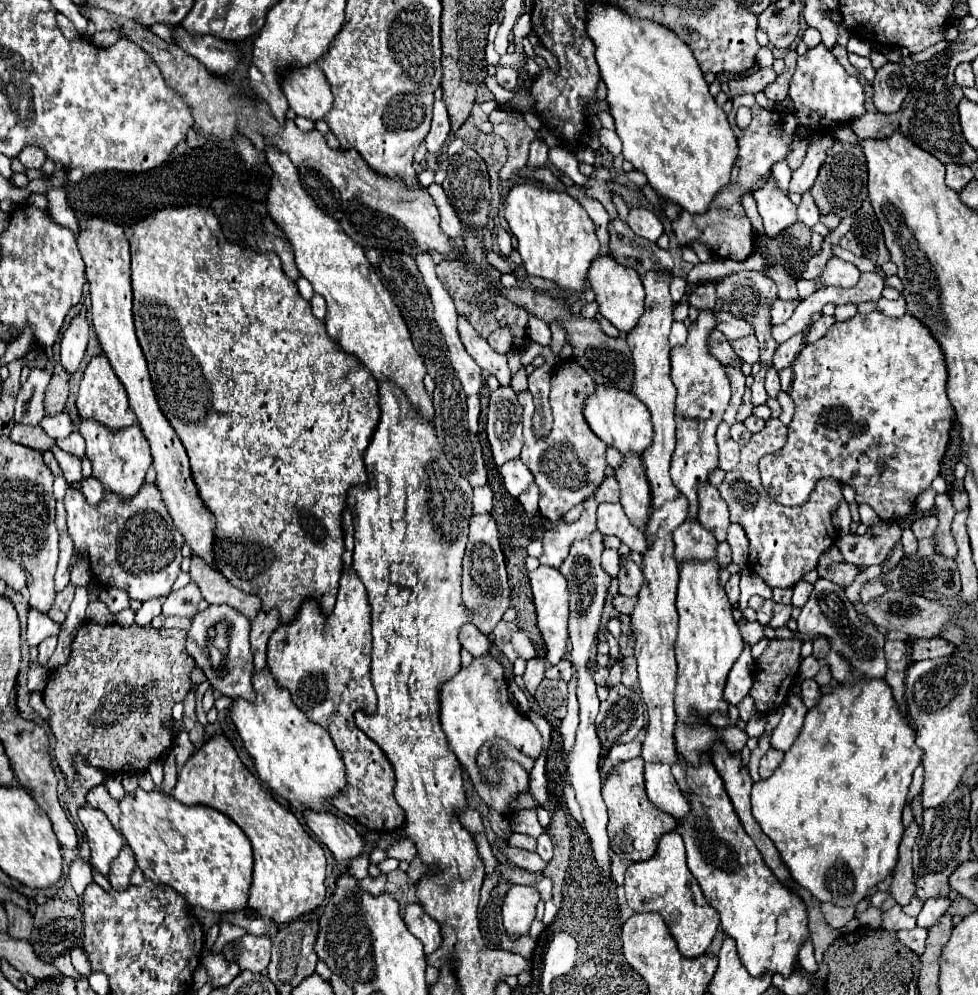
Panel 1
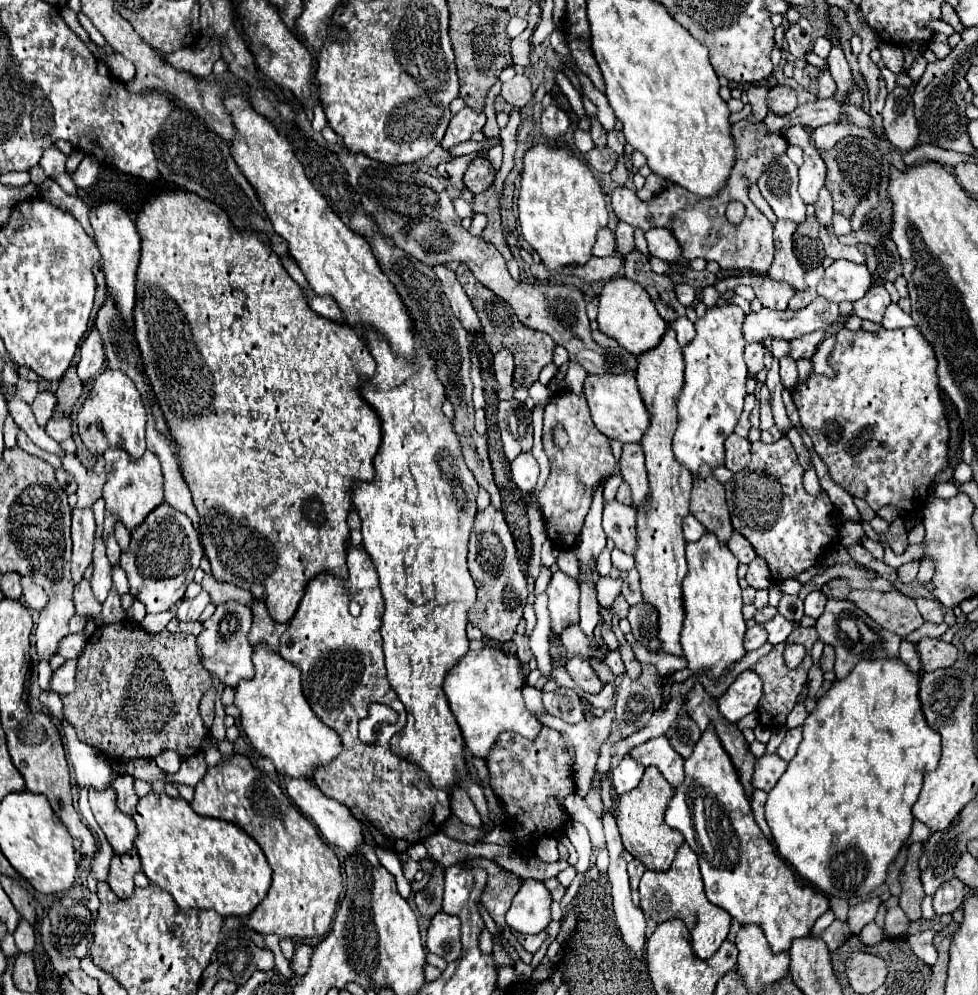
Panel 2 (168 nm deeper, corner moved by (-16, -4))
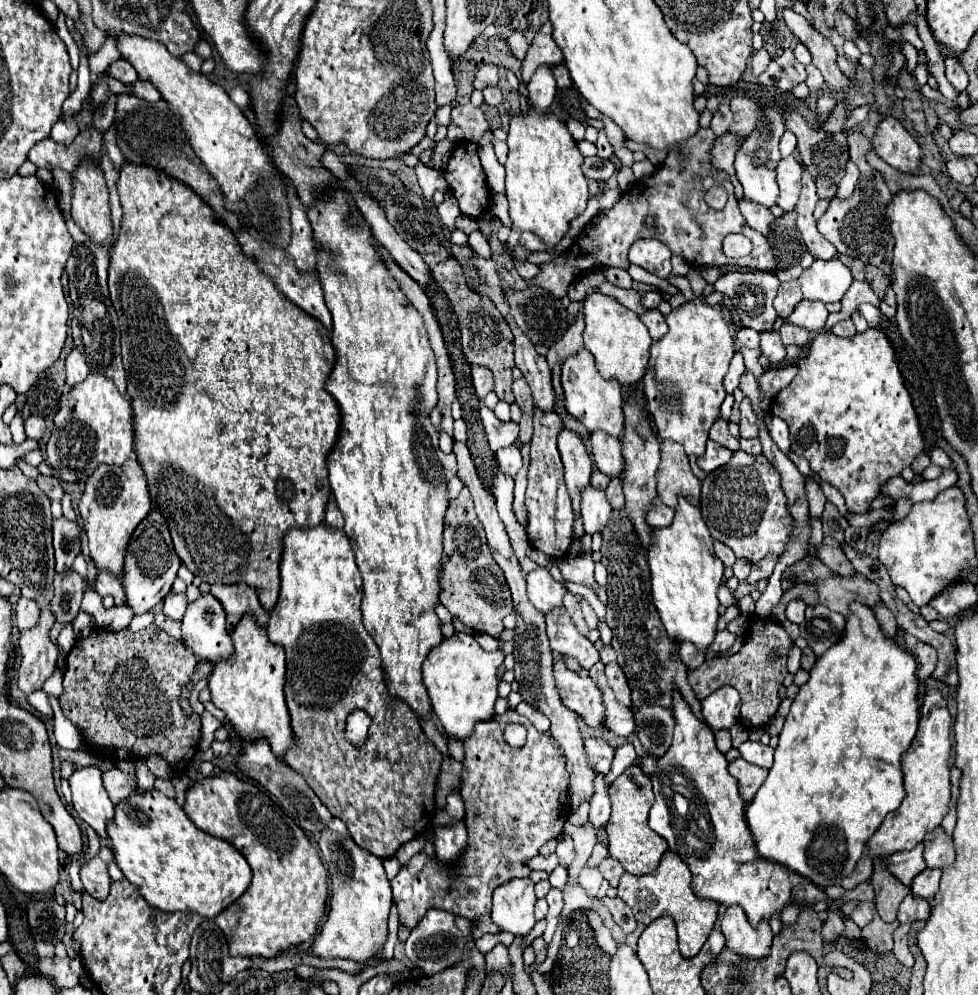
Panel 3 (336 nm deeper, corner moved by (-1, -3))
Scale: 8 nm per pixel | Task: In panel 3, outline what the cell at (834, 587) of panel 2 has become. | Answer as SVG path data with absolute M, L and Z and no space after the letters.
M799 583L799 585L791 587L787 593L783 593L783 601L781 601L783 605L779 605L779 607L785 607L785 603L789 603L791 599L801 599L801 601L805 601L807 605L819 603L817 591L815 591L813 585L809 585L809 583Z

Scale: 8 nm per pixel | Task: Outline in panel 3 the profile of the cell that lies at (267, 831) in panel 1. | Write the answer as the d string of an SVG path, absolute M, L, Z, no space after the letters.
M225 771L193 783L187 791L187 801L183 809L199 829L235 845L235 849L245 855L253 871L253 881L249 889L213 919L229 941L229 953L249 959L275 959L281 951L287 951L293 945L301 945L317 933L327 903L327 871L319 859L317 849L309 843L295 821L281 811L281 807L269 793L265 793L257 783L241 781L233 773Z

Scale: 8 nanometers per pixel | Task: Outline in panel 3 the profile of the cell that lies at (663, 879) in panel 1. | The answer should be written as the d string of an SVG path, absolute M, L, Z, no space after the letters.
M669 851L661 857L661 863L653 873L641 877L625 873L619 881L617 891L619 897L633 909L637 921L643 925L649 925L653 919L659 919L663 915L673 917L679 933L679 951L683 957L693 957L699 953L717 919L717 901L705 901L701 897L695 897L695 893L691 891L689 867L679 859L679 855Z

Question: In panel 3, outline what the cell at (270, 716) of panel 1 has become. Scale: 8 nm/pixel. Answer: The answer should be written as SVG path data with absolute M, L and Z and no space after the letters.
M245 613L243 621L229 633L235 653L231 659L217 661L209 675L211 701L231 721L233 729L245 739L265 737L273 753L283 759L285 751L293 745L293 731L289 725L289 711L283 697L285 685L285 651L281 645L273 645L265 633L265 627L257 625L253 613Z

